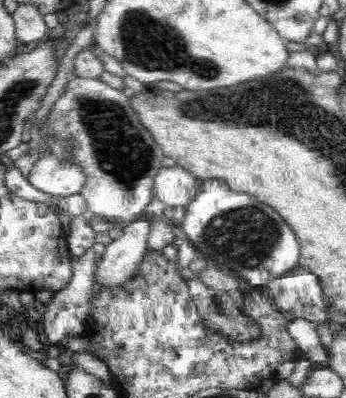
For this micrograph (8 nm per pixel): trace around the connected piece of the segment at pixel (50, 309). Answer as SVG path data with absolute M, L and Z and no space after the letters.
M95 243L89 247L80 257L80 261L72 259L72 277L66 287L52 293L51 299L44 303L44 349L41 353L37 353L39 362L50 371L62 371L64 364L60 362L60 351L65 349L65 342L72 336L84 335L85 321L89 315L90 299L94 296L94 279L92 279L92 272L95 263L104 255L105 245L102 243Z

